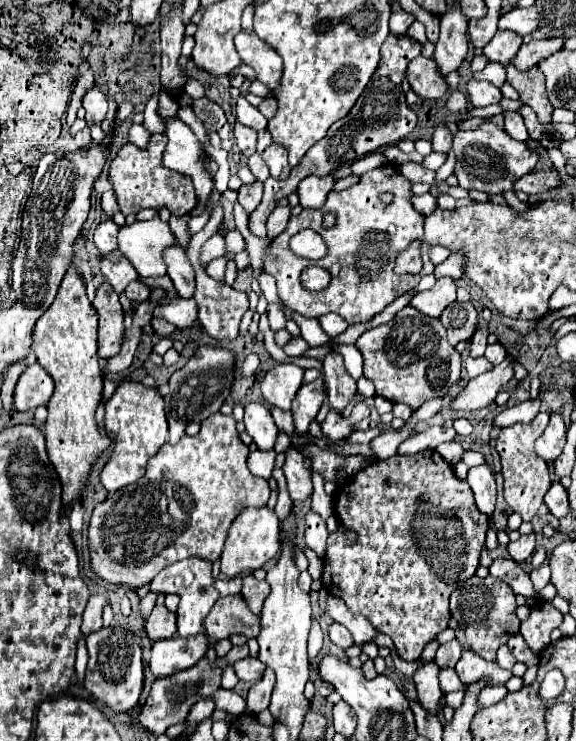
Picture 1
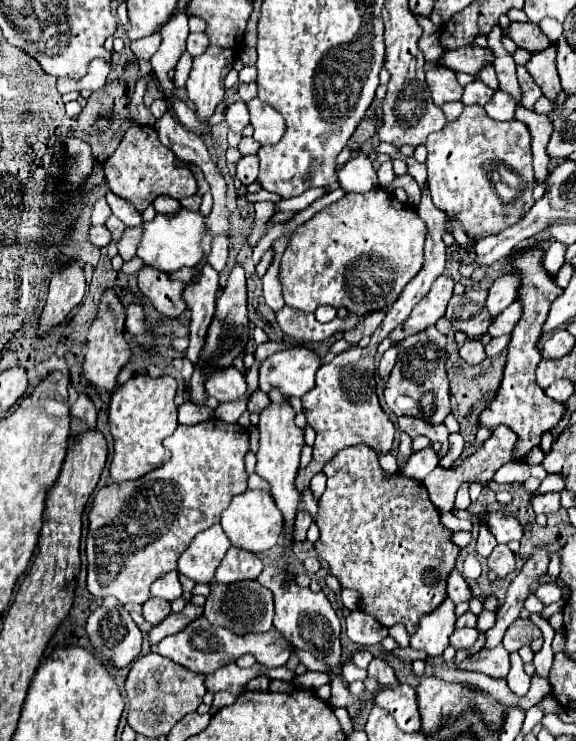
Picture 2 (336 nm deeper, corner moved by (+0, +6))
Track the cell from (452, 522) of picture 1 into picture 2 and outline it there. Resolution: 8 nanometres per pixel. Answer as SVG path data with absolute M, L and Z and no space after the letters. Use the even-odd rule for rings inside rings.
M367 445L343 449L325 463L323 473L327 475L327 489L321 495L319 515L315 519L321 531L315 543L319 559L329 563L329 571L339 579L341 587L359 591L359 607L365 613L373 615L385 627L403 623L409 635L413 635L419 619L437 609L447 597L447 577L459 557L459 547L449 541L451 531L439 523L439 511L429 501L427 489L419 481L407 479L403 473L385 479L377 453Z

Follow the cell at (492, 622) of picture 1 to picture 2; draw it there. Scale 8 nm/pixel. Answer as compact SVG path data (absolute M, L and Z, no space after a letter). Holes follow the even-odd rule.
M497 545L497 547L493 549L493 553L489 555L487 563L489 563L491 571L497 573L499 577L505 577L505 575L513 573L515 567L517 567L517 565L515 565L517 559L515 559L513 551L511 551L507 545Z

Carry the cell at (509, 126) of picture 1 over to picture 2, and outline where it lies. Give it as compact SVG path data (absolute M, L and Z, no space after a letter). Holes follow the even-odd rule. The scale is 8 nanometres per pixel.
M497 89L493 93L493 99L485 105L487 115L491 119L495 119L495 121L509 121L509 119L513 119L515 117L515 109L517 109L517 101L509 93L505 93L501 89Z

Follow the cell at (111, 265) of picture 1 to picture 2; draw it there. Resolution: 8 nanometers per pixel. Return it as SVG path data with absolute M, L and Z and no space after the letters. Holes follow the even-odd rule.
M141 225L139 227L127 227L119 239L119 255L123 257L123 261L129 261L135 257L135 251L137 251L137 245L141 241Z

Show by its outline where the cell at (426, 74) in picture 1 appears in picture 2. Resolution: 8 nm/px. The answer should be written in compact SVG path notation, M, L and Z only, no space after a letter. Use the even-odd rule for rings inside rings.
M427 65L425 67L427 73L427 85L433 97L435 105L445 105L449 101L459 101L463 87L457 83L455 73L447 67L437 67L437 65Z

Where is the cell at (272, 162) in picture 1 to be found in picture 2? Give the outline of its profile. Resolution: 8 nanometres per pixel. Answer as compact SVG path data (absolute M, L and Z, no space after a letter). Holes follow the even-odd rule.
M257 97L249 99L245 105L251 113L251 125L255 129L253 139L259 141L261 145L277 143L285 133L285 121L283 121L281 113L277 113L269 103L265 103Z

